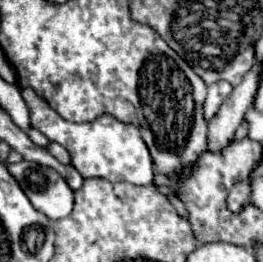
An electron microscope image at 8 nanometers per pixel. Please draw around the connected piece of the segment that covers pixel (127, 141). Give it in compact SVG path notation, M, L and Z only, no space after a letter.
M23 89L23 99L31 111L31 125L39 129L49 141L57 141L71 155L71 165L85 177L107 179L113 183L127 181L133 185L151 185L153 183L153 159L141 133L135 125L125 125L111 115L101 115L91 123L69 123L61 119L53 109L45 105L33 89Z

